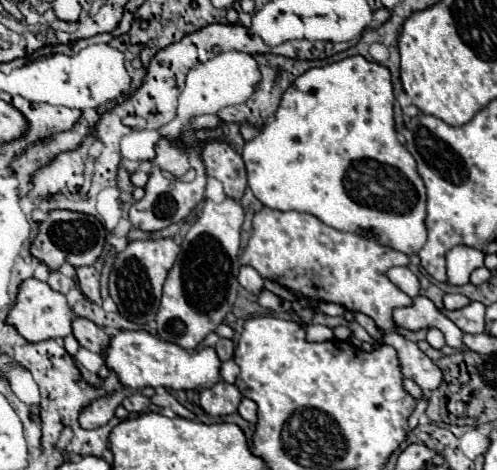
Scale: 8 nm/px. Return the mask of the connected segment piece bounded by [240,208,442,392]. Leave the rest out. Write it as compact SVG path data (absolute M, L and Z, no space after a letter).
M262 208L252 218L252 234L240 256L240 264L252 266L262 278L292 290L296 296L334 302L350 312L370 312L370 318L376 320L384 332L386 344L398 350L404 376L414 380L426 392L440 386L442 370L414 342L402 338L392 322L392 310L398 306L408 306L410 298L388 280L386 272L398 264L410 264L406 254L386 248L374 238L334 230L312 214Z

